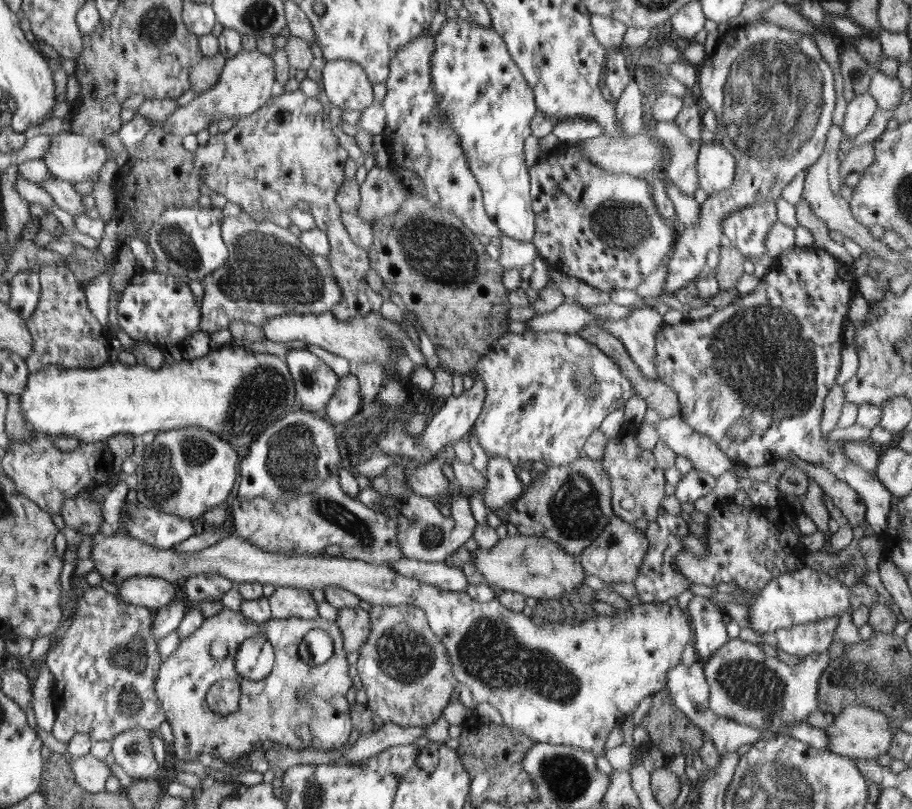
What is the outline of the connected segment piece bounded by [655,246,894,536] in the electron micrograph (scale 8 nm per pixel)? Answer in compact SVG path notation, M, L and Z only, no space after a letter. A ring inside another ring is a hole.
M816 246L804 247L804 248L790 248L786 253L783 253L780 257L775 258L773 266L763 276L761 282L757 285L751 293L742 295L736 298L733 303L725 306L723 310L714 312L708 318L703 320L689 321L685 320L676 324L665 324L660 328L655 338L656 349L656 366L657 376L662 382L665 382L668 386L674 389L674 392L678 395L679 404L681 406L681 416L687 423L699 433L708 435L712 440L716 441L716 444L724 451L724 454L728 456L735 464L740 464L744 467L759 467L772 464L775 460L786 459L788 454L792 453L798 456L800 459L812 463L813 465L826 468L830 473L836 475L839 479L845 480L865 502L867 511L865 512L865 520L870 526L870 530L879 535L887 530L888 515L891 511L891 506L894 501L894 497L890 494L890 491L878 480L878 478L872 476L864 468L852 463L848 460L847 456L843 454L842 448L839 442L828 441L822 438L821 422L823 402L826 395L830 392L830 389L837 383L836 377L841 367L841 355L843 344L847 344L850 341L849 333L849 306L853 293L856 290L857 282L853 273L852 266L842 264L834 256ZM739 418L747 418L751 422L752 430L746 440L736 443L731 441L730 437L726 437L725 428L728 424L734 424Z

